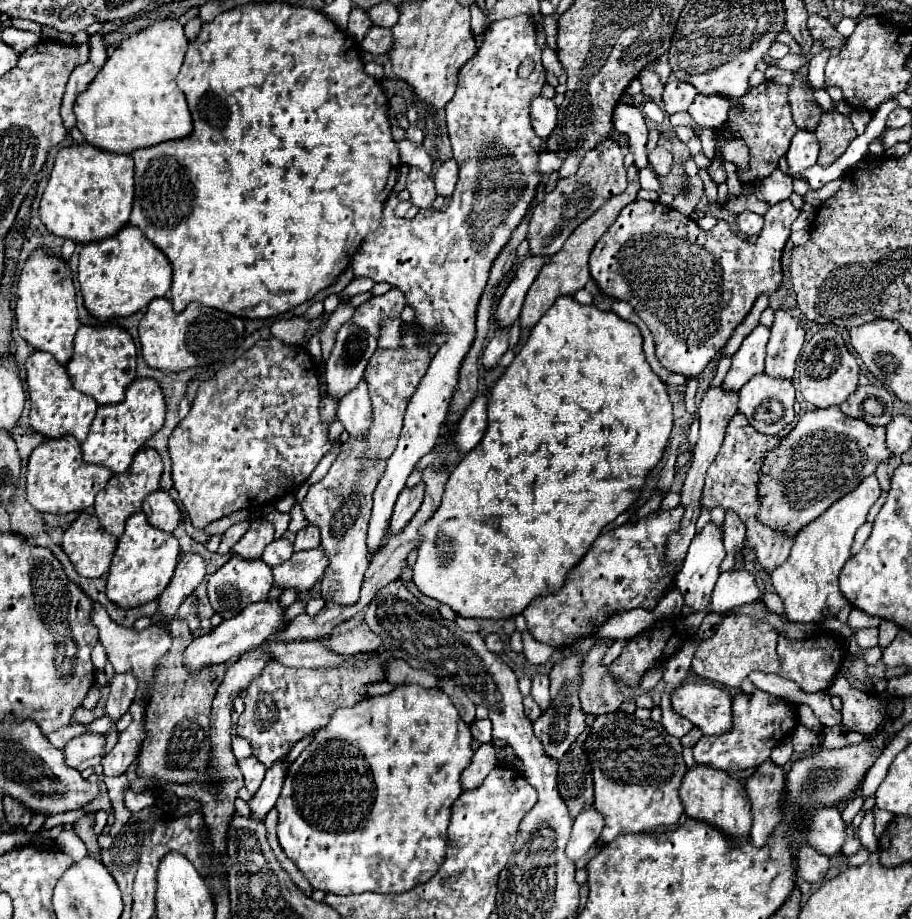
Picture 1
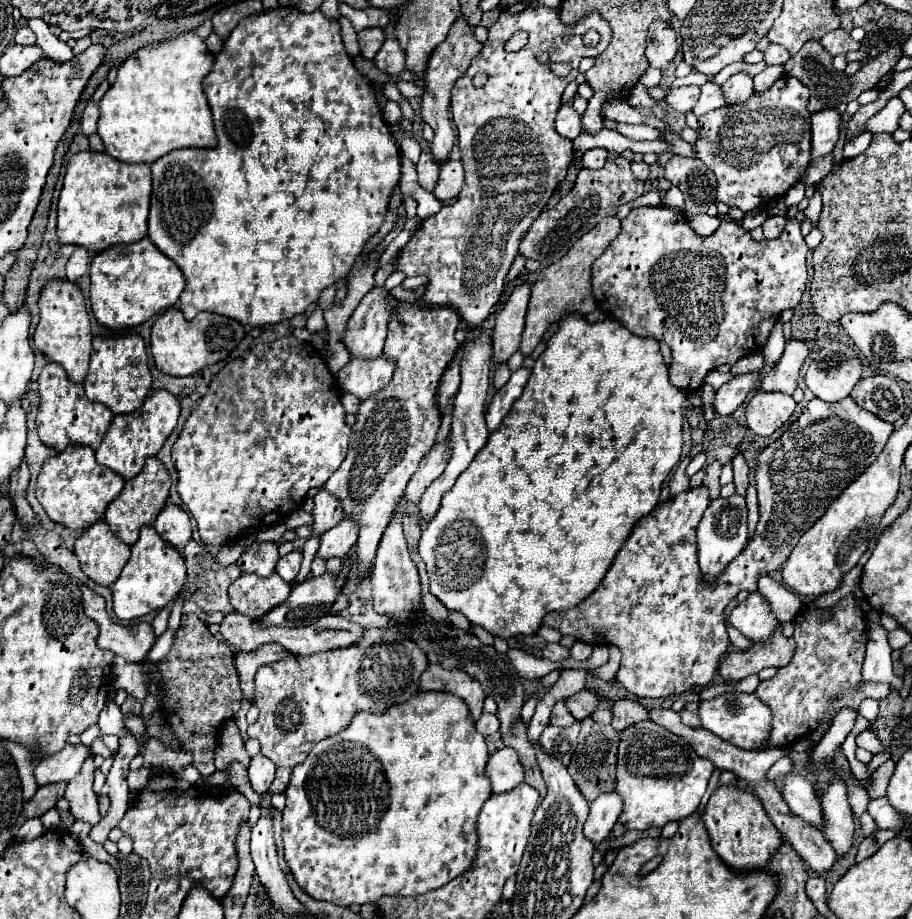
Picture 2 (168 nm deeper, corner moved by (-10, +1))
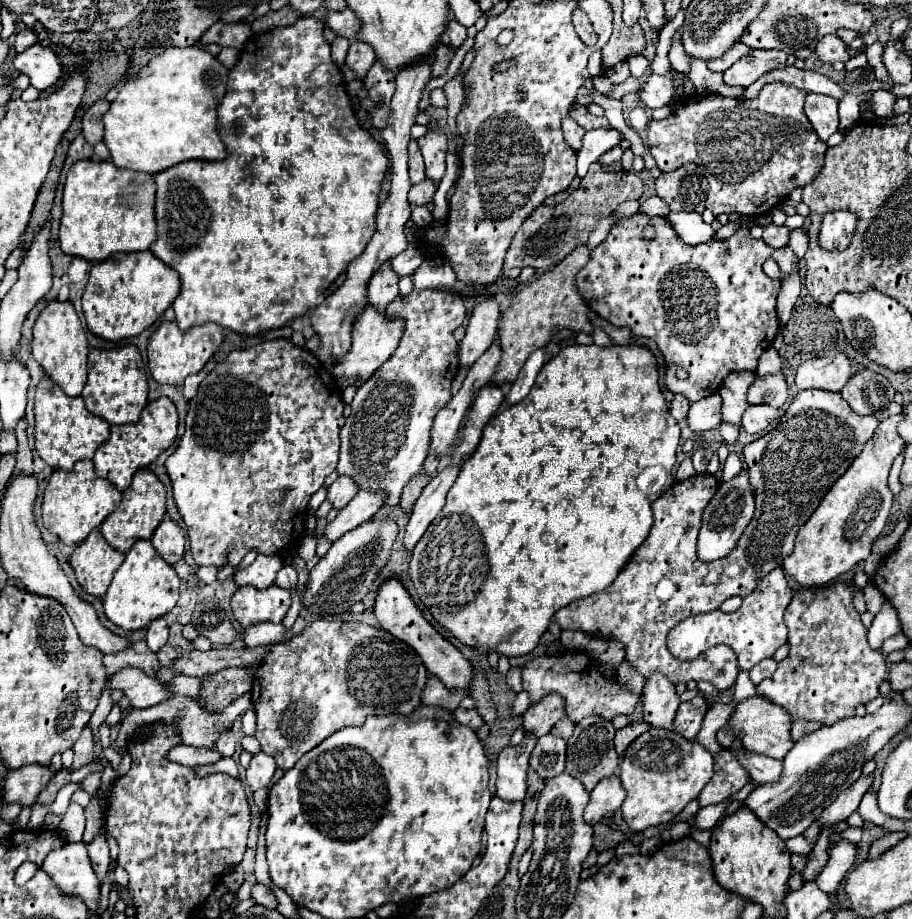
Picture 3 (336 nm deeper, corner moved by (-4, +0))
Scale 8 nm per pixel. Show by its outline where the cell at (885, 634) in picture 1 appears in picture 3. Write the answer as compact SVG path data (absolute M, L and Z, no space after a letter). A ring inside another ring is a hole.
M866 585L864 587L864 597L866 597L866 609L872 613L872 615L876 615L882 607L882 603L884 603L884 599L882 599L882 593L876 589L876 587L870 587L870 585Z

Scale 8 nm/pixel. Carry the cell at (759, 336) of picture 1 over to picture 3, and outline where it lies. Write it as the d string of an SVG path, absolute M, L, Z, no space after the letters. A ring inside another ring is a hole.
M716 391L714 395L708 395L706 399L700 399L690 405L688 411L688 425L692 431L704 431L704 429L714 429L720 425L722 409L722 397Z

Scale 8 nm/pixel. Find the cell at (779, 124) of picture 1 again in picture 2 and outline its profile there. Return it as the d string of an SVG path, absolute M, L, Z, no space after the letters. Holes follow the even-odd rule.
M784 74L776 80L766 92L752 94L746 102L730 104L716 108L698 118L700 130L698 140L692 146L694 154L714 170L718 180L716 200L726 206L736 206L742 212L750 212L758 206L766 206L782 198L804 174L806 166L812 162L812 130L810 130L810 112L808 112L810 90L798 78Z

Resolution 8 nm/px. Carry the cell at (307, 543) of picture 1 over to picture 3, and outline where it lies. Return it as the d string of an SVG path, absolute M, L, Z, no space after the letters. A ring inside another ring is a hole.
M338 477L330 487L328 487L328 501L332 503L332 507L336 511L344 509L348 505L348 501L358 493L354 481L350 477Z

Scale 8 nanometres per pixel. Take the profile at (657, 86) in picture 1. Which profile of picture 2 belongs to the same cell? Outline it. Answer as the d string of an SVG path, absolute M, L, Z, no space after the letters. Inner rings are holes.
M656 20L648 28L648 46L646 46L646 58L650 66L660 68L666 72L668 64L674 60L678 50L676 32L672 26L668 26L664 20Z

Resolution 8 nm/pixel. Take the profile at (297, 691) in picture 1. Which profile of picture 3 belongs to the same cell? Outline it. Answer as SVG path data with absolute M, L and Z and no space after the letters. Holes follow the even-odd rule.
M324 619L324 621L314 621L312 625L308 625L300 635L292 637L290 641L272 645L268 657L258 665L256 675L254 675L254 683L252 683L252 703L254 703L256 715L258 715L254 737L260 741L262 751L264 751L266 755L272 755L272 757L274 757L278 769L288 771L288 769L292 769L292 767L296 765L296 761L298 761L304 753L308 753L312 747L316 747L316 745L322 743L328 735L332 735L334 731L338 731L338 729L342 729L342 727L348 727L348 725L362 725L368 715L388 715L388 713L408 715L408 713L412 713L412 711L420 705L420 691L422 691L422 687L424 687L426 677L428 677L428 671L426 671L422 659L418 657L418 653L416 653L408 643L396 639L396 637L390 635L388 631L378 629L378 627L370 627L370 625L358 623L358 621L348 621L348 623L328 621L328 619Z

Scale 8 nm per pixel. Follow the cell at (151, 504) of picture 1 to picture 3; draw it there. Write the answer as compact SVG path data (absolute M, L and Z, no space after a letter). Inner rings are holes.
M164 519L154 531L154 535L150 537L150 543L160 553L162 559L174 565L184 555L186 537L184 537L184 531L172 519Z

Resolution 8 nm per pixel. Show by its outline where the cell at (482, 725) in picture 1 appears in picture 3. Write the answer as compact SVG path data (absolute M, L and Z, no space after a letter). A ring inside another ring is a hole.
M460 707L460 709L454 711L454 717L456 717L456 721L472 727L474 731L484 725L484 719L482 719L482 715L480 715L476 709L462 709L462 707Z

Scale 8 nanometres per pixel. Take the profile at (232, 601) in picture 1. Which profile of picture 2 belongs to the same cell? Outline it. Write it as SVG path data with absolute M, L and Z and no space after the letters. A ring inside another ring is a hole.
M242 574L228 590L230 594L230 602L234 606L234 610L238 614L244 614L244 616L250 616L250 618L262 618L264 614L268 614L272 608L280 606L292 592L292 584L284 582L278 574L272 574L268 578L260 578L256 574Z

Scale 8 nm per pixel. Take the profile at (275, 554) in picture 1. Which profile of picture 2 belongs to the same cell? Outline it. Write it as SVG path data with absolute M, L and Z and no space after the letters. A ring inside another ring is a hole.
M294 550L294 552L290 552L290 554L286 554L286 556L282 556L278 560L276 572L282 576L282 580L286 580L288 584L292 584L294 578L296 578L296 574L300 572L300 562L302 562L302 552Z

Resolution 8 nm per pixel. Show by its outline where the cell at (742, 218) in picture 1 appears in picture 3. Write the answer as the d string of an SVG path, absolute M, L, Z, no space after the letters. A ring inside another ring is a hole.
M766 225L764 227L764 235L762 239L770 245L770 247L784 247L788 245L788 227L786 225Z

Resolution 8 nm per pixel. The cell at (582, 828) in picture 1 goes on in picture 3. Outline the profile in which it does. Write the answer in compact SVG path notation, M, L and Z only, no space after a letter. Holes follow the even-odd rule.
M618 777L602 779L590 793L590 803L586 805L586 811L584 811L586 823L590 823L594 827L596 823L600 823L606 817L606 813L616 813L622 805L624 797L626 797L626 793L624 793Z

